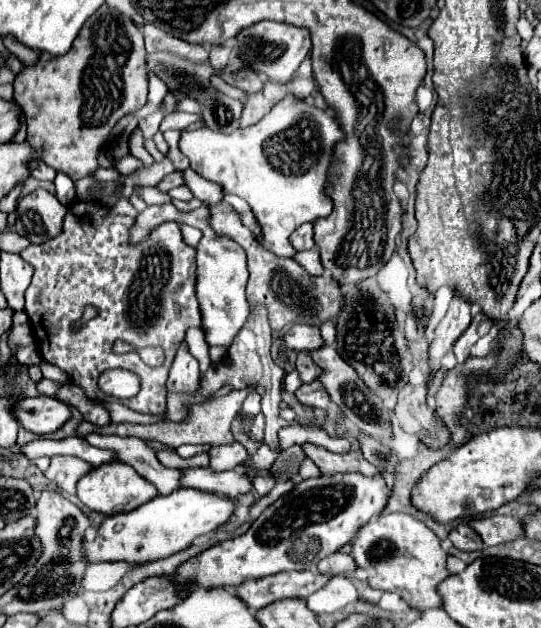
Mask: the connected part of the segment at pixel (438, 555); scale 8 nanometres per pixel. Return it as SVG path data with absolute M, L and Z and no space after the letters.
M379 514L373 516L367 524L357 530L357 536L351 542L351 554L357 566L369 572L369 586L379 590L389 590L399 594L413 608L441 608L441 598L437 586L449 576L447 572L447 552L441 550L439 538L415 516L411 514Z

